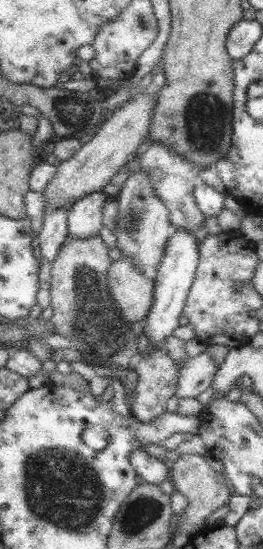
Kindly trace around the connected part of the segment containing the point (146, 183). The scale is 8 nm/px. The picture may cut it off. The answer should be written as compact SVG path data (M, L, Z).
M133 167L132 175L119 189L116 198L118 203L118 214L116 214L116 228L112 235L116 239L116 248L122 252L122 257L128 257L134 267L148 279L154 279L157 267L165 255L165 250L170 239L176 233L176 227L170 223L170 211L160 201L150 179L145 172L138 171Z

